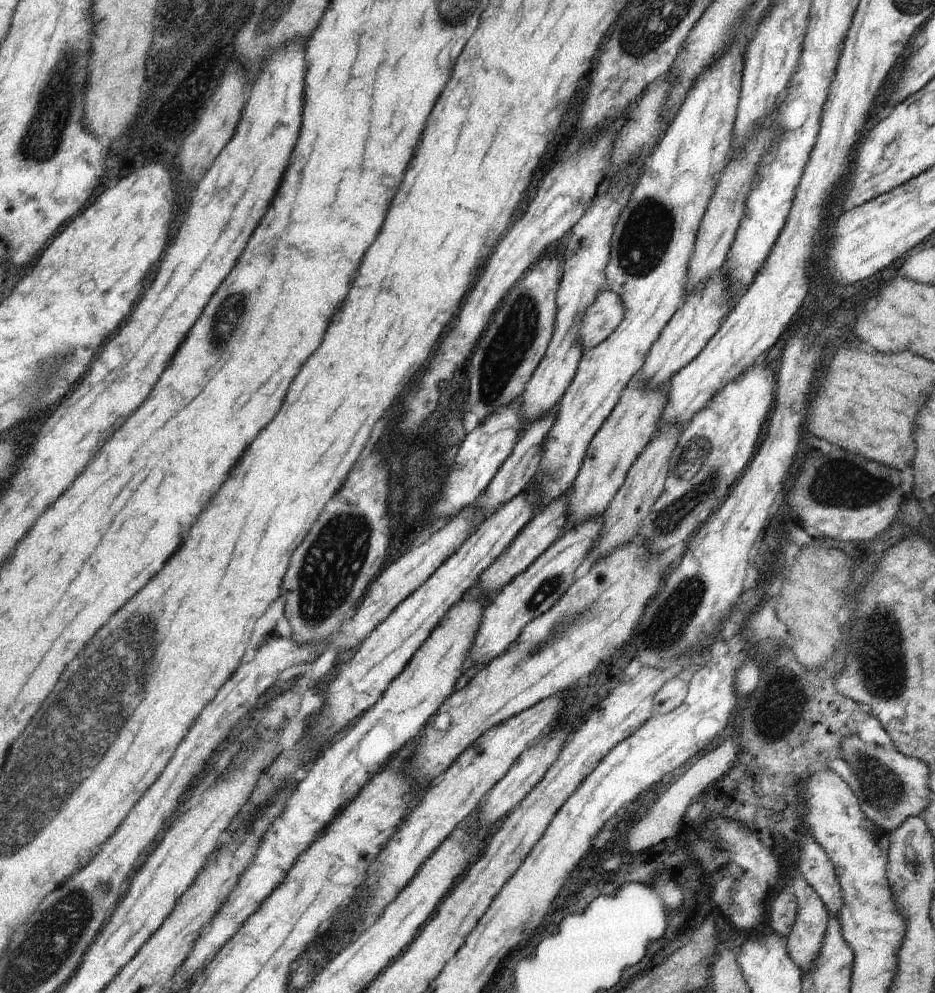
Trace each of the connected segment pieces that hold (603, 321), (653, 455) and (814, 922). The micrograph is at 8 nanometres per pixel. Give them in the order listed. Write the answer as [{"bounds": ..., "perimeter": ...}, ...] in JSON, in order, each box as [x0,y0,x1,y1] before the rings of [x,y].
[{"bounds":[579,288,625,349],"perimeter":[[[607,288],[606,291],[599,294],[595,304],[583,316],[583,326],[579,326],[579,338],[583,340],[583,348],[592,349],[605,342],[621,326],[623,320],[625,320],[623,298]]]},{"bounds":[590,424,684,561],"perimeter":[[[662,424],[656,436],[650,444],[643,450],[642,456],[631,466],[630,473],[627,476],[626,484],[622,486],[607,509],[605,520],[603,520],[603,538],[595,550],[590,554],[594,561],[605,558],[619,548],[629,544],[633,538],[641,531],[644,518],[654,508],[659,497],[666,492],[666,480],[670,476],[671,457],[674,456],[674,450],[677,448],[678,440],[682,437],[684,428],[677,424]]]},{"bounds":[785,878,828,975],"perimeter":[[[797,878],[792,887],[797,914],[791,932],[786,936],[785,950],[802,975],[811,970],[815,966],[815,958],[819,958],[828,914],[815,891],[803,878]]]}]

